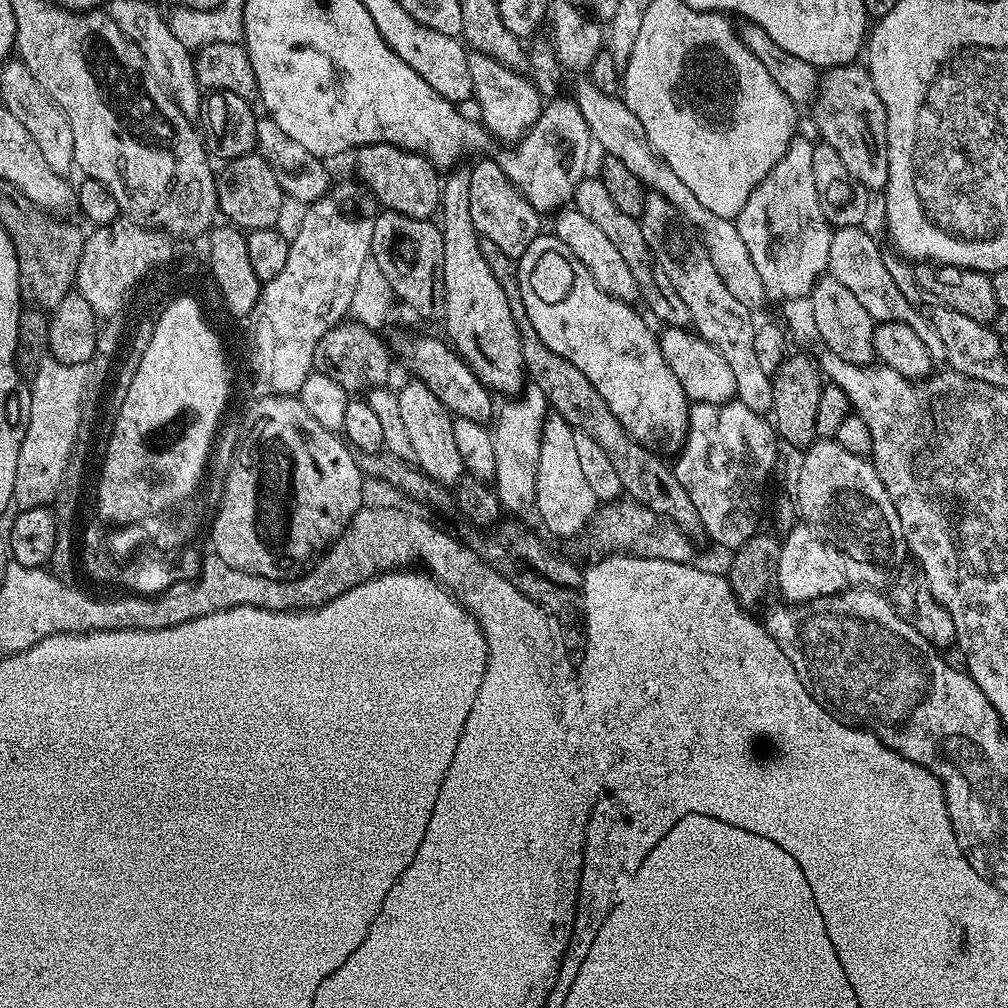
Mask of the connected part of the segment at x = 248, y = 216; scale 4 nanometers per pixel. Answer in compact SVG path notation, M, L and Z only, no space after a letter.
M258 154L239 156L238 158L227 161L223 167L224 169L219 169L216 178L216 207L219 215L227 223L248 232L277 227L281 223L279 220L280 215L284 212L286 197L282 186L278 186L278 178L274 178L272 167Z

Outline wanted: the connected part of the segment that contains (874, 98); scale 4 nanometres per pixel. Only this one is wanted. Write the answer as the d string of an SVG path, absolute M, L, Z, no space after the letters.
M853 62L827 69L821 75L820 89L816 92L810 111L816 119L816 128L820 131L819 139L825 144L834 146L846 170L850 170L850 174L858 183L866 186L869 193L876 194L886 186L890 174L888 147L886 146L886 106L882 106L882 98L878 98L878 90L874 90L874 82L870 78L867 67L860 65L859 68L858 65L859 63Z

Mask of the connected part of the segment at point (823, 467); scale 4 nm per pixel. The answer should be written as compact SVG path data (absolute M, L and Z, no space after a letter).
M817 439L803 456L804 461L796 472L794 495L794 504L803 523L809 524L844 557L849 585L883 589L890 580L888 568L899 569L909 550L902 534L902 522L898 522L898 510L894 510L890 494L886 494L878 470L868 456L842 450L835 439Z

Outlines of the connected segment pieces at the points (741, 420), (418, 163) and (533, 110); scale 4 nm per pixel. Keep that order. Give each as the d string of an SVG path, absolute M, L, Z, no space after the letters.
M738 399L728 400L724 404L692 404L689 407L688 433L684 445L675 453L674 471L678 482L682 482L682 490L690 494L694 510L698 510L703 535L708 535L714 543L721 544L727 550L735 550L756 535L761 527L764 487L776 464L776 444L778 445L778 437L773 421L767 415L750 410L750 406Z
M361 144L355 149L356 172L359 183L376 198L381 209L406 214L406 218L432 220L440 210L440 188L442 176L435 164L429 162L427 156L419 152L408 152L393 144Z
M469 53L467 65L470 68L473 99L481 116L479 119L491 137L512 144L520 140L529 128L535 127L543 115L544 98L527 75L480 53Z

